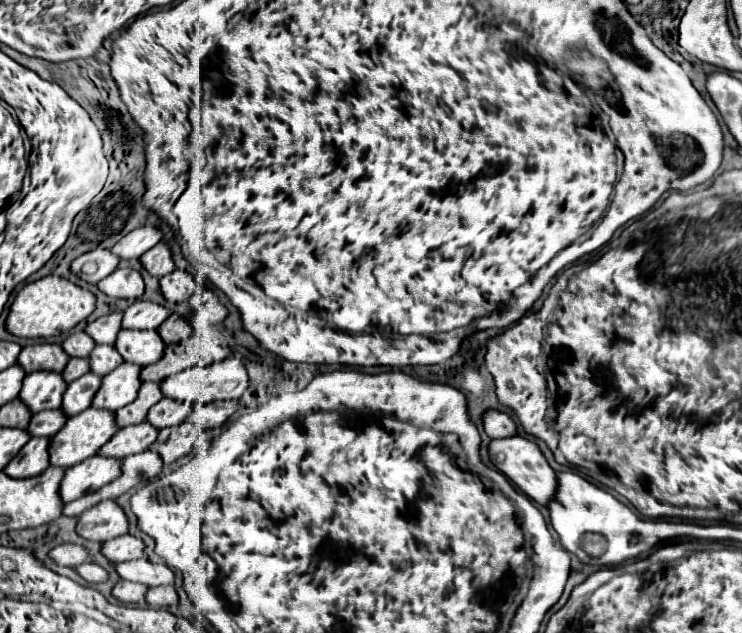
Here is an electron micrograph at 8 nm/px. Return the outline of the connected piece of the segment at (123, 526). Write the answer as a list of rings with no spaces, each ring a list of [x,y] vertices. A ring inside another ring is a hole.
[[[100,501],[78,517],[78,535],[96,543],[106,543],[128,533],[128,519],[116,501]]]

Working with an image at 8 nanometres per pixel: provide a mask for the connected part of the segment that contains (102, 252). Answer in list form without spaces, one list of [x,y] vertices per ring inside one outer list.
[[[98,247],[98,249],[88,251],[88,253],[80,255],[78,259],[74,259],[74,261],[72,261],[72,265],[70,265],[72,273],[74,273],[74,275],[78,275],[78,273],[80,273],[80,267],[82,267],[84,263],[88,263],[88,261],[92,261],[92,263],[96,263],[96,265],[98,265],[96,273],[94,273],[94,275],[90,275],[90,277],[86,277],[86,281],[88,281],[88,283],[94,283],[94,285],[96,285],[98,281],[102,281],[104,277],[108,277],[108,275],[118,267],[118,261],[120,261],[120,259],[118,259],[112,251]]]

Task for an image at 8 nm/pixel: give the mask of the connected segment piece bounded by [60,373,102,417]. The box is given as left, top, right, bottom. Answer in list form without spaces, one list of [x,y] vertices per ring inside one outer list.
[[[86,373],[82,375],[80,379],[76,379],[74,383],[70,383],[66,387],[66,393],[64,393],[64,399],[62,399],[62,413],[66,417],[72,417],[72,415],[78,415],[80,411],[88,409],[90,403],[92,403],[92,397],[96,395],[98,387],[100,387],[100,375],[94,375],[94,373]]]

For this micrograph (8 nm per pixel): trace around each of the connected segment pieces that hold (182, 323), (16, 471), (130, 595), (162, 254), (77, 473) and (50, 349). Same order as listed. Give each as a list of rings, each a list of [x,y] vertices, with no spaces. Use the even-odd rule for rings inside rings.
[[[170,315],[166,319],[166,323],[162,323],[162,327],[158,327],[158,333],[162,337],[162,341],[166,345],[170,343],[178,343],[178,341],[184,341],[190,337],[192,333],[192,327],[186,319],[182,319],[180,315]]]
[[[34,437],[18,455],[4,467],[4,473],[8,477],[28,479],[40,475],[48,467],[48,439],[46,437]]]
[[[120,579],[114,587],[112,587],[112,595],[122,601],[122,603],[132,603],[132,605],[142,605],[144,603],[144,595],[146,595],[148,587],[142,583],[134,583],[134,581],[124,581]]]
[[[160,241],[156,247],[152,247],[150,251],[144,253],[144,255],[140,257],[140,263],[142,263],[142,267],[144,267],[150,275],[154,275],[154,277],[158,277],[158,279],[174,271],[172,255],[170,255],[166,243],[162,243],[162,241]]]
[[[94,455],[74,467],[68,467],[60,483],[62,503],[70,503],[86,493],[92,493],[120,475],[120,459]]]
[[[36,343],[26,345],[18,355],[18,365],[26,373],[34,371],[56,371],[60,373],[68,363],[68,355],[62,351],[60,345],[54,343]]]

